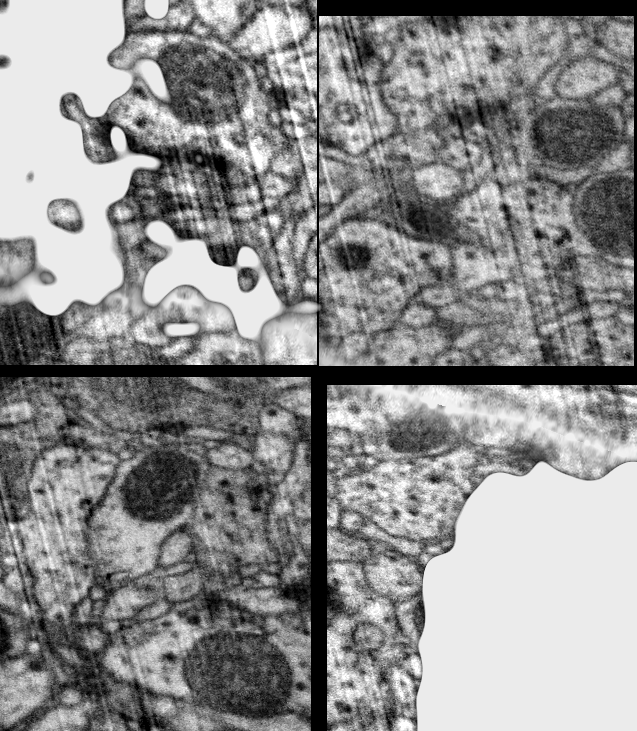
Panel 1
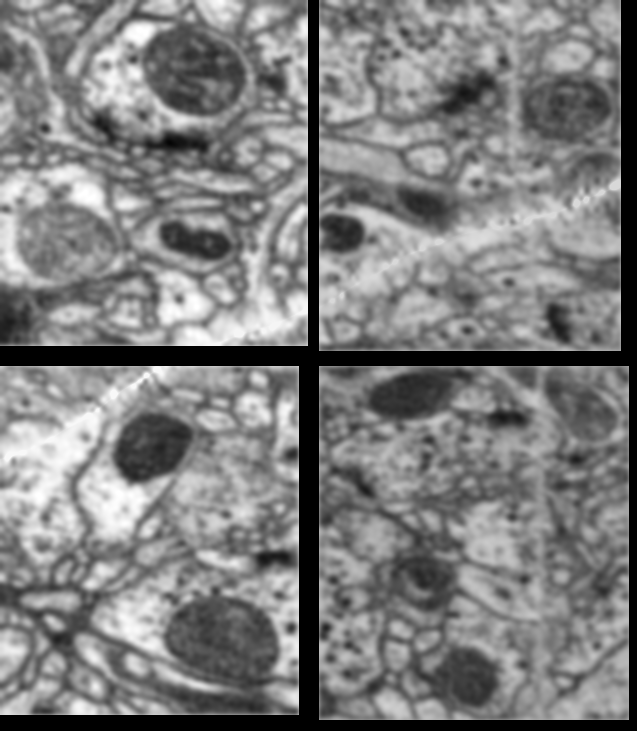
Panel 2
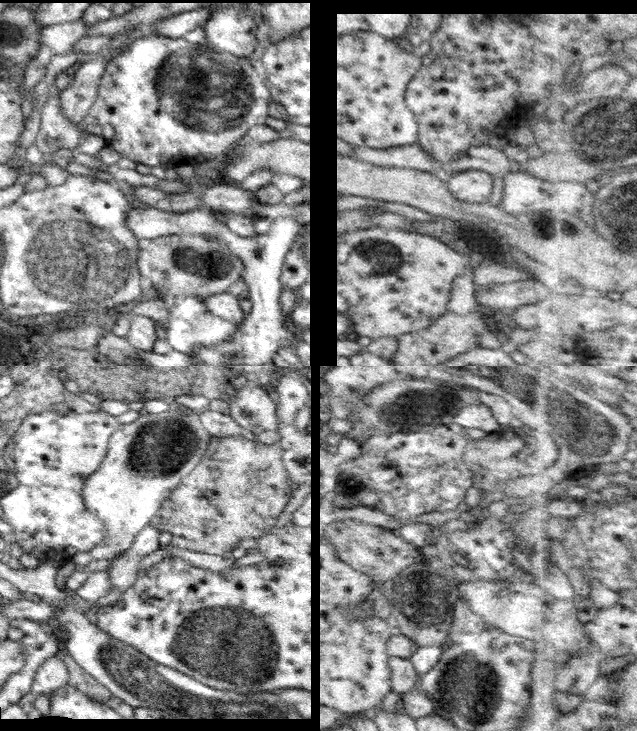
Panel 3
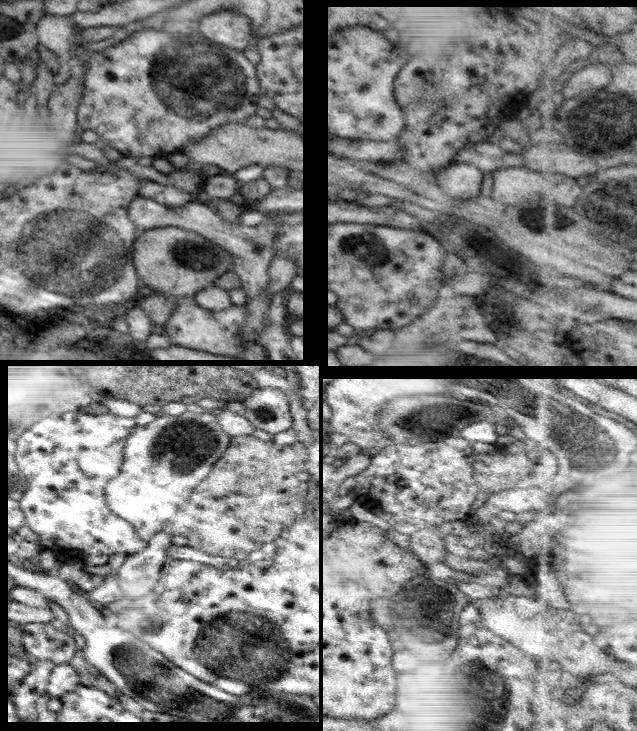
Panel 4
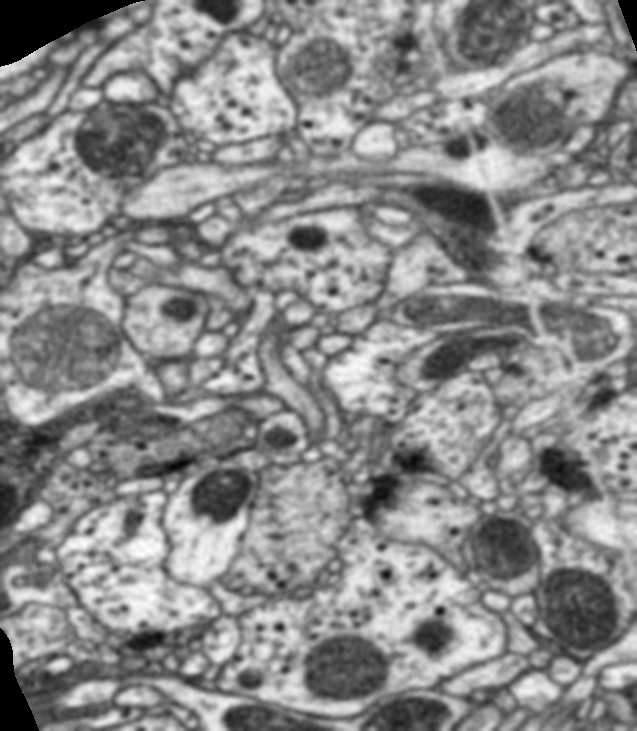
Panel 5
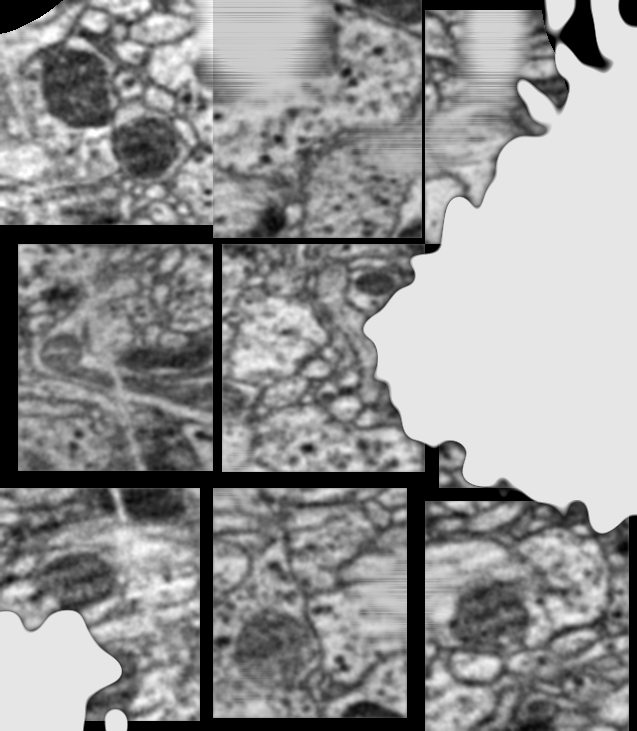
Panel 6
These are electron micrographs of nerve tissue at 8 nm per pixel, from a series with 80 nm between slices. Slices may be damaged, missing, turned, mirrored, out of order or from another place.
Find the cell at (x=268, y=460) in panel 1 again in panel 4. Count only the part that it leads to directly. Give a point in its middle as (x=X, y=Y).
(x=267, y=409)

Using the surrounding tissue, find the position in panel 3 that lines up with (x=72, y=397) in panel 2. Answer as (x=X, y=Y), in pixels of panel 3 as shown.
(x=92, y=394)

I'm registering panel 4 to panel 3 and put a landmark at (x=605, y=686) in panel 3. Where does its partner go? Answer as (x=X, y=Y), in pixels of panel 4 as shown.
(x=608, y=699)

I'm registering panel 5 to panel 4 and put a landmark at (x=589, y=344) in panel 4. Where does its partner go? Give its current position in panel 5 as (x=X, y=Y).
(x=553, y=247)

